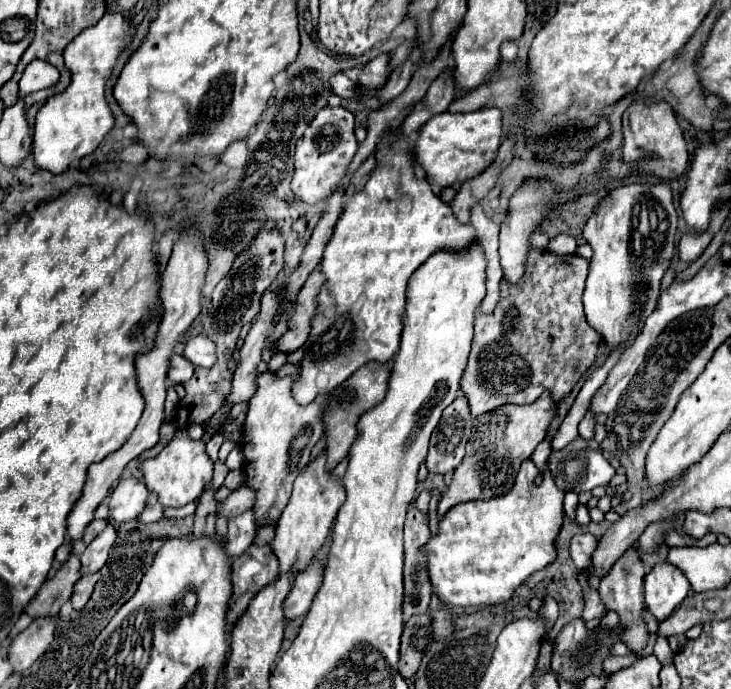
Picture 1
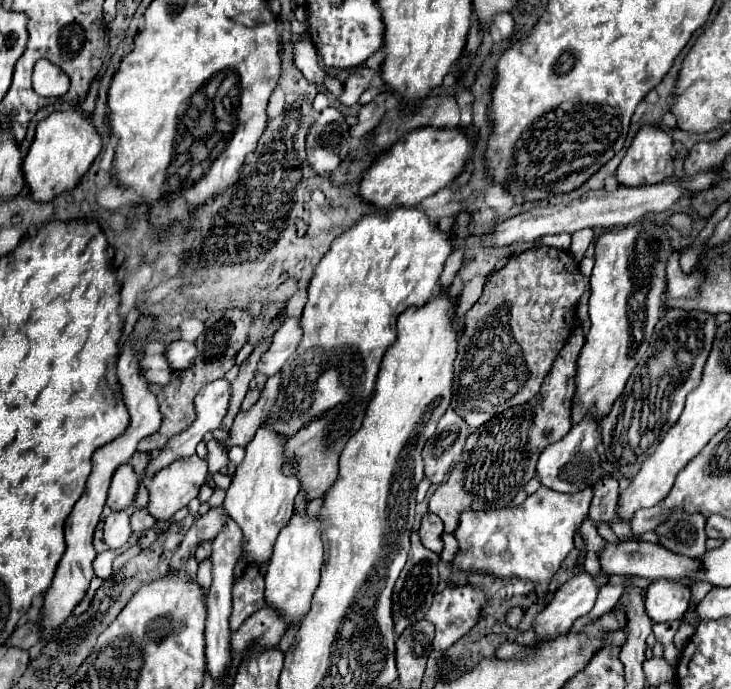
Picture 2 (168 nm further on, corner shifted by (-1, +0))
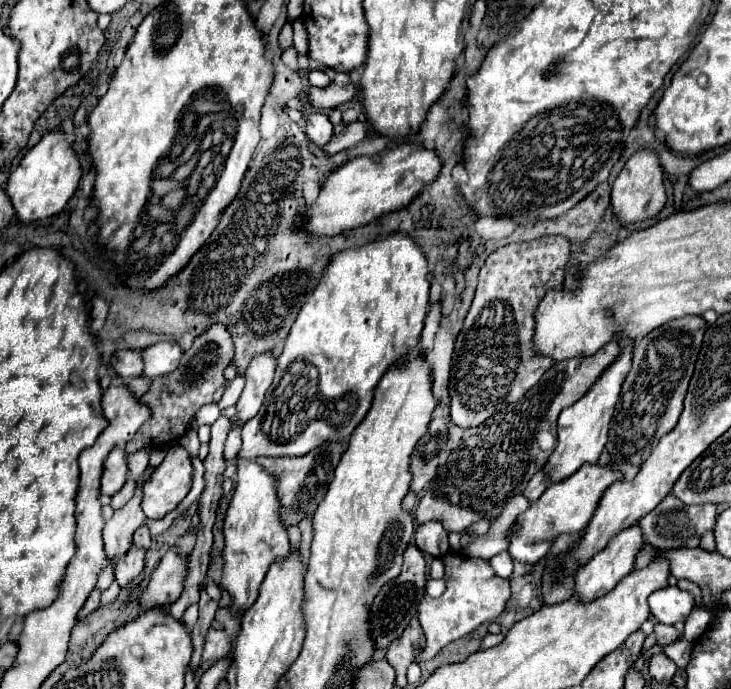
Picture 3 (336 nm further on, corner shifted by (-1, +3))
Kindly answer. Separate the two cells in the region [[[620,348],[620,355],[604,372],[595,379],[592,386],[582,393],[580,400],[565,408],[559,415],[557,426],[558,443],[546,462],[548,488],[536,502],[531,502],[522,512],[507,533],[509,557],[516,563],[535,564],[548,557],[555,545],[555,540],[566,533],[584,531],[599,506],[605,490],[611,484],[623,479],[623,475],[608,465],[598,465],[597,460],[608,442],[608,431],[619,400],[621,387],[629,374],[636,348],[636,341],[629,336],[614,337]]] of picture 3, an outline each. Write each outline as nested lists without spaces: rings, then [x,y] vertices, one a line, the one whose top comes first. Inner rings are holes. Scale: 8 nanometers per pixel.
[[[620,335],[614,337],[614,341],[620,348],[620,355],[613,360],[612,364],[609,364],[608,368],[605,368],[604,372],[601,372],[594,384],[585,393],[582,393],[580,400],[565,408],[559,415],[558,443],[545,465],[547,480],[550,483],[560,483],[560,480],[568,479],[568,476],[577,472],[583,464],[597,463],[601,452],[607,445],[610,423],[620,397],[621,387],[630,371],[637,340]]]
[[[587,463],[583,464],[573,475],[568,476],[568,479],[560,480],[560,483],[548,482],[548,488],[541,494],[541,497],[529,504],[527,510],[517,517],[514,527],[507,533],[509,546],[506,551],[509,557],[516,563],[528,564],[531,567],[546,559],[558,537],[566,533],[584,531],[595,515],[605,490],[622,479],[623,475],[608,465],[599,466],[597,463]]]

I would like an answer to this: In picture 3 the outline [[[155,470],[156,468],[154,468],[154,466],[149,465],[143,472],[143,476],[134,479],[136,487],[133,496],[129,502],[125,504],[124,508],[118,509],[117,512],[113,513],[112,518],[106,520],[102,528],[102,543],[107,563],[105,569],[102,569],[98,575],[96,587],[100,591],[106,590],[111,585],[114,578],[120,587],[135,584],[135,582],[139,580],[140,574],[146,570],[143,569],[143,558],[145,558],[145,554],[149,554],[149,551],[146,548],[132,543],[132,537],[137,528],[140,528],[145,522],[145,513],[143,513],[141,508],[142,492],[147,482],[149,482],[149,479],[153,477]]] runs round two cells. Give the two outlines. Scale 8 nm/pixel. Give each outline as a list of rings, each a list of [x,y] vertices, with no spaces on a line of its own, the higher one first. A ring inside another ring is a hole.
[[[147,466],[143,476],[134,479],[135,491],[124,508],[113,513],[102,528],[102,543],[106,555],[106,567],[98,575],[97,589],[106,590],[114,579],[115,560],[126,555],[131,547],[133,534],[145,522],[145,513],[141,508],[142,492],[149,479],[153,477],[156,468]]]
[[[131,543],[126,555],[115,560],[114,578],[120,587],[135,584],[139,580],[140,574],[146,570],[143,569],[145,554],[149,554],[148,549]]]

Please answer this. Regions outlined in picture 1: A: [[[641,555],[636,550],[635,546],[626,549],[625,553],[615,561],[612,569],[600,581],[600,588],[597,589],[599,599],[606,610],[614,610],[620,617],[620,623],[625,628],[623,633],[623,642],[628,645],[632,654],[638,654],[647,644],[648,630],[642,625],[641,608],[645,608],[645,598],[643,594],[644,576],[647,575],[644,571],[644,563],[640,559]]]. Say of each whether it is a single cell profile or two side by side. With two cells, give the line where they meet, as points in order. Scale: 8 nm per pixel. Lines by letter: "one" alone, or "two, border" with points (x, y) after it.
A: one

